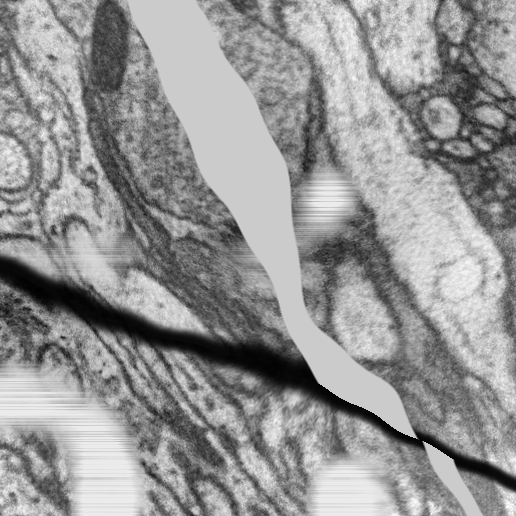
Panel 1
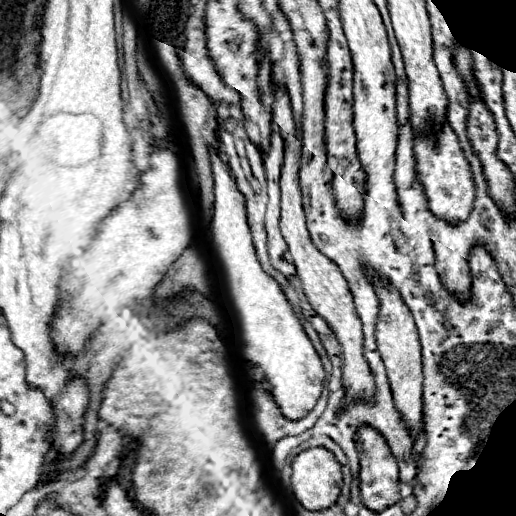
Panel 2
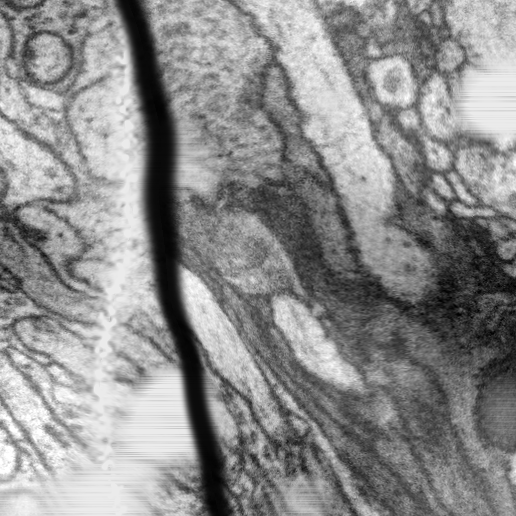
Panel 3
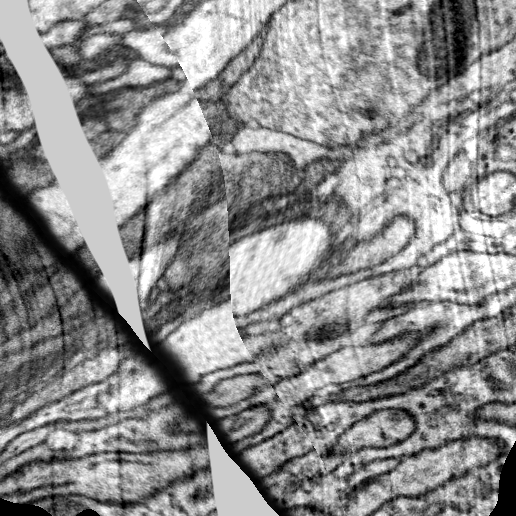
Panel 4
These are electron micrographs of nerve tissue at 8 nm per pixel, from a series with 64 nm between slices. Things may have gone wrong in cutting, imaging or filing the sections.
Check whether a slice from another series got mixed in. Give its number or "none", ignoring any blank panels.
none

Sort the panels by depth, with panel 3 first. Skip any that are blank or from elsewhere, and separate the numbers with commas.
3, 4, 1, 2

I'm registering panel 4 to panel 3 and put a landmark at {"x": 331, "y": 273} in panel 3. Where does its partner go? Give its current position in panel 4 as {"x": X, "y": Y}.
{"x": 132, "y": 231}

